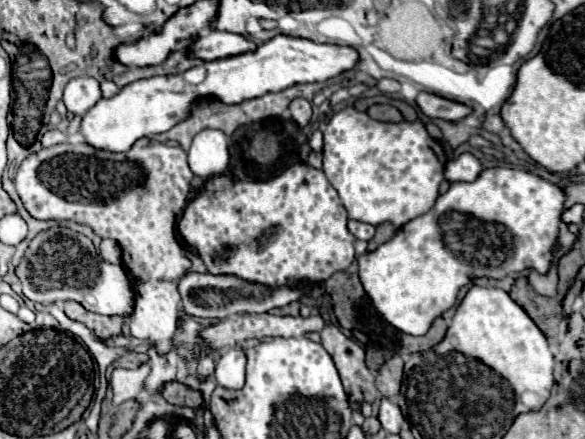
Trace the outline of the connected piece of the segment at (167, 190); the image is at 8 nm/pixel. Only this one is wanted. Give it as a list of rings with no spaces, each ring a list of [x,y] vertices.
[[[152,139],[136,141],[128,153],[112,153],[96,149],[88,143],[62,143],[30,155],[26,161],[22,161],[16,173],[16,191],[32,217],[76,221],[90,227],[102,239],[110,237],[118,241],[122,249],[122,263],[126,265],[130,279],[134,279],[136,305],[130,321],[132,335],[150,341],[160,355],[168,355],[174,349],[176,313],[180,303],[180,293],[174,281],[190,271],[192,265],[176,235],[176,223],[188,203],[192,179],[194,173],[186,163],[186,151],[180,145],[164,145]]]

